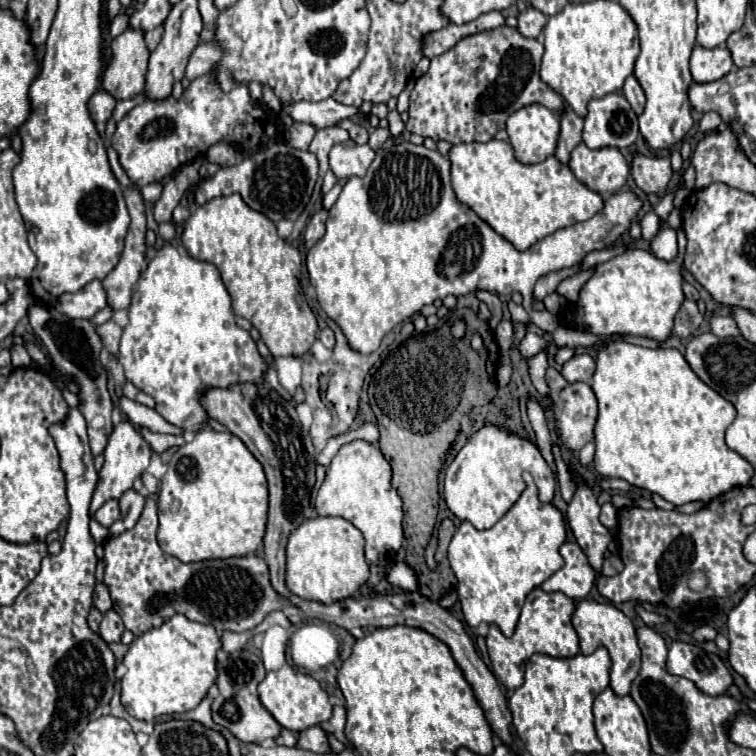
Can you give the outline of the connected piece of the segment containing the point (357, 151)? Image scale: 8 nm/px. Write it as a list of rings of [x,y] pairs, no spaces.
[[[351,140],[335,144],[329,154],[331,170],[339,180],[347,180],[351,176],[365,176],[373,160],[375,160],[375,150],[369,144],[359,146]]]

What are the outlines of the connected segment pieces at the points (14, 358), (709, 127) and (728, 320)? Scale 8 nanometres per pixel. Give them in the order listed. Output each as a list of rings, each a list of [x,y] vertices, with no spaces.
[[[14,345],[10,353],[12,365],[14,367],[27,367],[30,365],[31,357],[24,346]]]
[[[707,112],[707,114],[701,118],[699,128],[701,128],[701,132],[703,132],[703,134],[709,134],[709,132],[717,130],[717,126],[719,126],[719,124],[721,124],[719,114],[717,114],[717,112]]]
[[[715,316],[711,320],[711,332],[715,336],[721,338],[729,338],[729,336],[739,336],[739,326],[731,316]]]

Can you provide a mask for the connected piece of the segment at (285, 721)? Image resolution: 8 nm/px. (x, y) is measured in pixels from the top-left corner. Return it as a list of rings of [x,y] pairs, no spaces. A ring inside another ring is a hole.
[[[283,664],[275,672],[267,672],[265,680],[259,684],[259,700],[283,728],[293,732],[301,732],[325,722],[331,718],[333,712],[327,700],[327,692],[319,686],[319,682],[313,676],[299,672],[289,664]]]

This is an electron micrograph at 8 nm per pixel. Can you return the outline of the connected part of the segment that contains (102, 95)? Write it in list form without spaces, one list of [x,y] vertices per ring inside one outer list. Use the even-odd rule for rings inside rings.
[[[103,90],[95,92],[89,100],[89,112],[95,122],[107,122],[113,114],[113,108],[115,108],[115,98],[107,96],[107,92]]]

